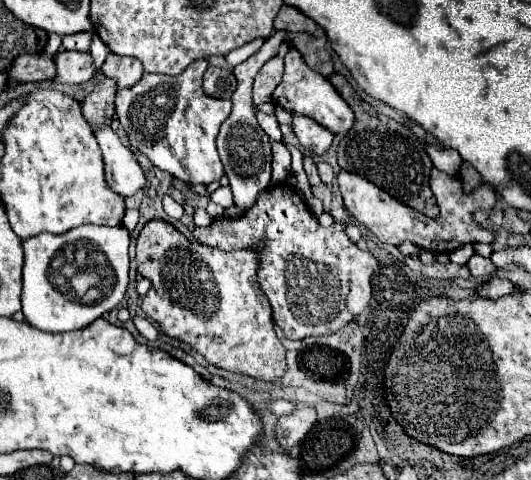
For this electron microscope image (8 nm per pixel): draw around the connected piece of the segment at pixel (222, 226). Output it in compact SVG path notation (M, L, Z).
M276 185L272 189L260 191L256 203L240 219L234 221L228 221L224 217L214 219L210 227L196 227L194 235L202 245L216 247L222 251L262 245L262 239L268 239L268 243L262 245L260 251L258 279L260 279L260 287L270 299L274 323L284 331L288 339L304 339L310 335L336 333L340 327L350 323L356 315L360 315L370 303L372 297L370 279L378 267L376 257L370 251L354 245L346 237L342 223L334 223L332 227L322 227L318 219L308 211L302 197L288 185Z

